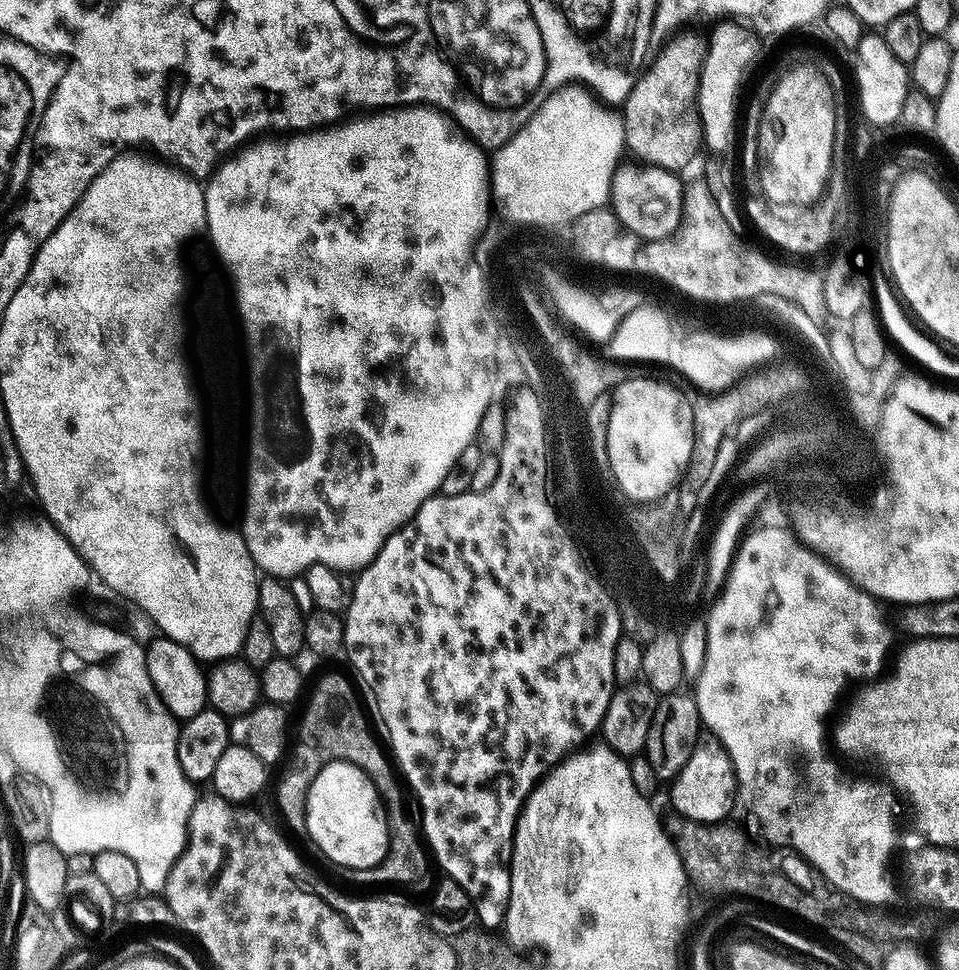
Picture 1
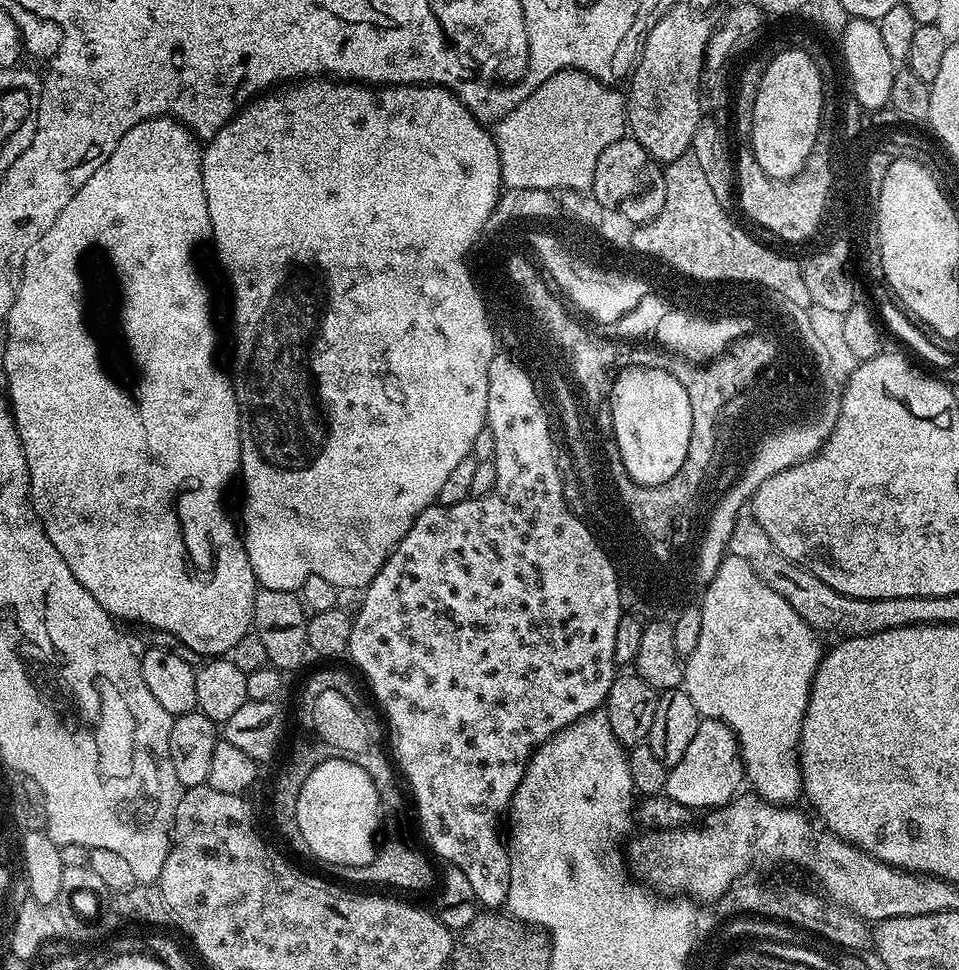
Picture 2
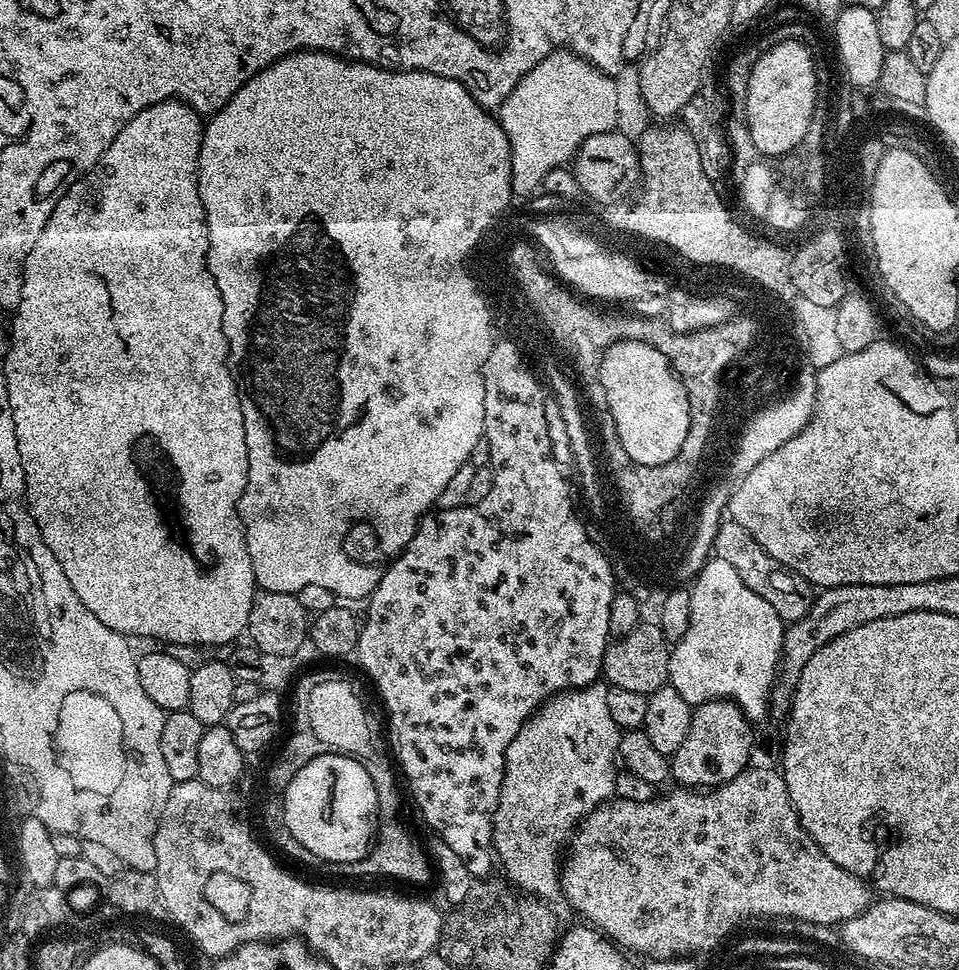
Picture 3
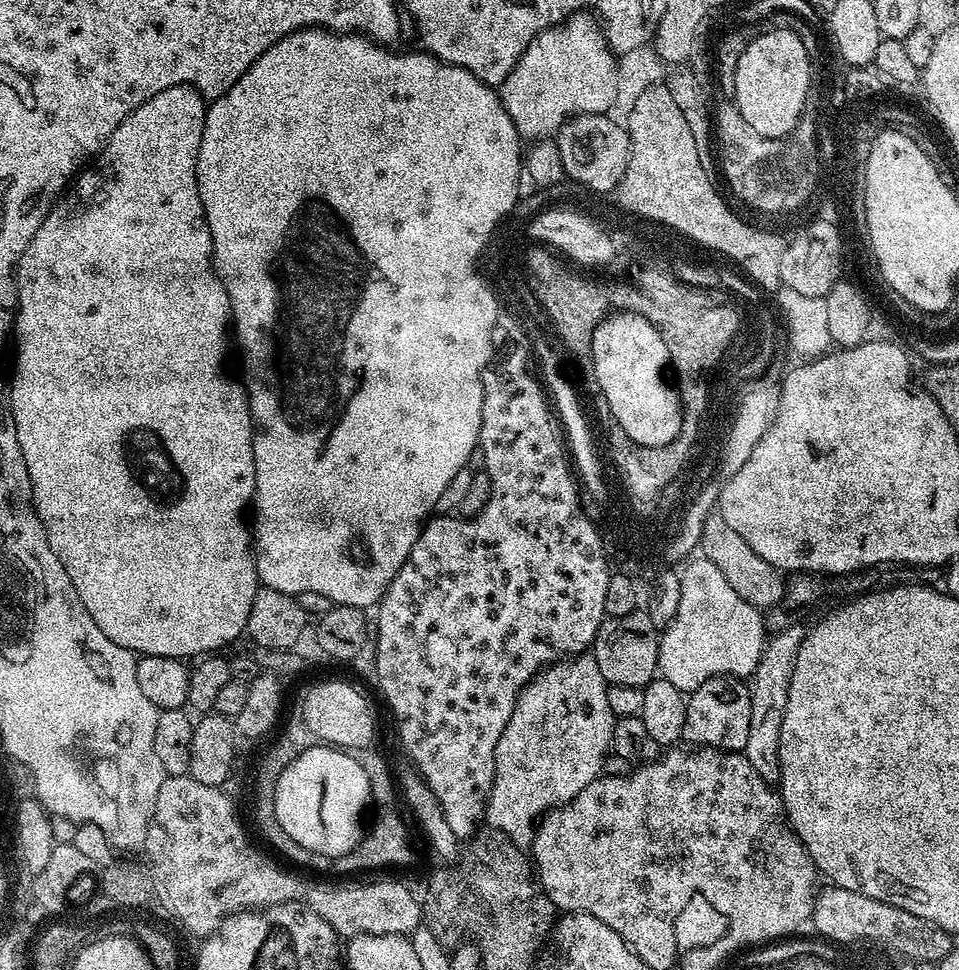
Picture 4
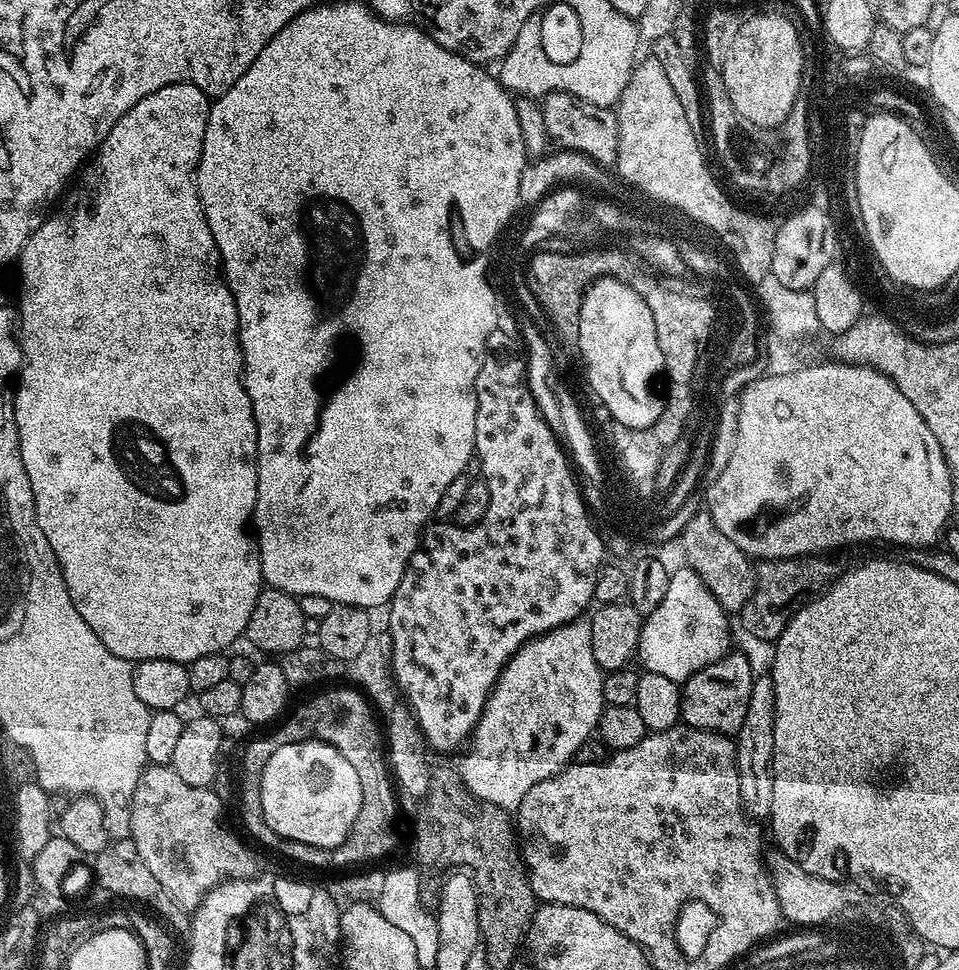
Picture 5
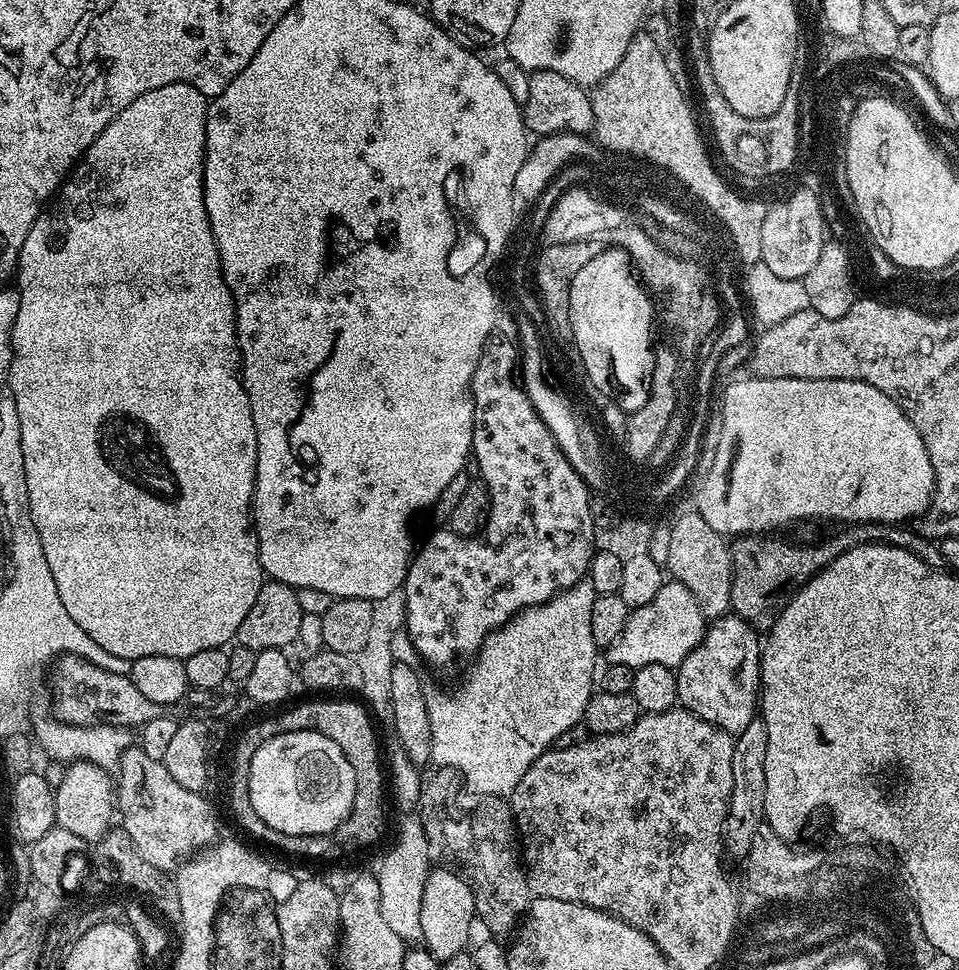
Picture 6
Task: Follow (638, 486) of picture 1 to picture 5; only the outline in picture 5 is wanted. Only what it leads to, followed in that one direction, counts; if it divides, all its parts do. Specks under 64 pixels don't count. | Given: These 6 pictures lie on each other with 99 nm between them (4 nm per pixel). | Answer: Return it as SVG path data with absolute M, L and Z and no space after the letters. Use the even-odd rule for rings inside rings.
M609 274L585 290L578 318L578 356L584 359L587 387L600 392L612 408L613 418L620 417L628 429L653 426L664 409L661 393L652 392L652 380L661 379L664 371L664 355L656 346L655 330L650 306L626 282Z

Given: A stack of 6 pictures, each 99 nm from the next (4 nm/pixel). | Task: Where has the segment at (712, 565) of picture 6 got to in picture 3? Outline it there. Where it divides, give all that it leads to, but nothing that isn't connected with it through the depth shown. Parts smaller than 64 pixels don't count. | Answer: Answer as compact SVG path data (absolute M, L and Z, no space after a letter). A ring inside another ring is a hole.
M730 518L721 521L714 541L714 555L730 562L730 566L738 570L738 578L742 578L742 582L746 582L746 586L750 586L754 594L766 598L766 602L774 606L781 620L785 622L797 620L810 610L814 599L813 585L807 580L801 580L786 566L782 566L782 562L770 558L770 554L766 554L766 550L762 550L762 546L758 546L758 542L754 542L754 538L750 538L750 534L746 534L746 530L738 526L738 522Z

